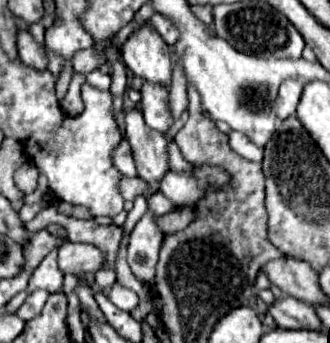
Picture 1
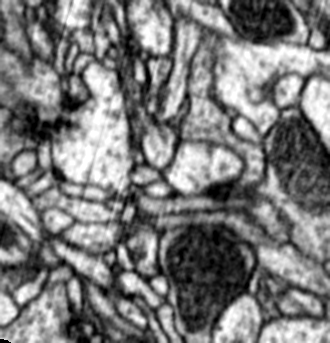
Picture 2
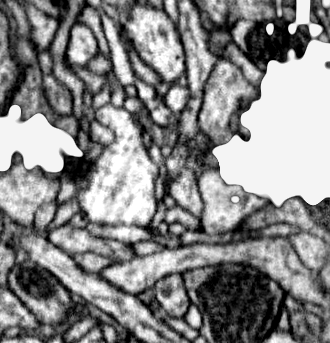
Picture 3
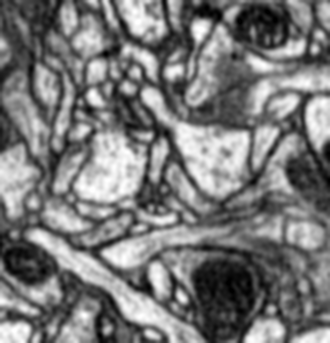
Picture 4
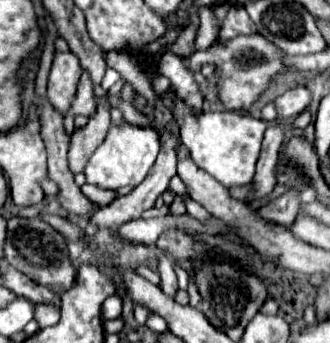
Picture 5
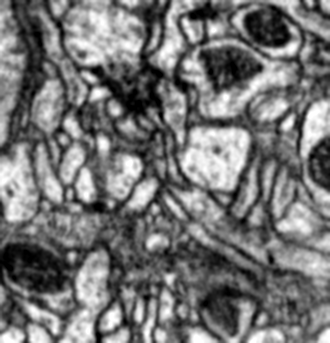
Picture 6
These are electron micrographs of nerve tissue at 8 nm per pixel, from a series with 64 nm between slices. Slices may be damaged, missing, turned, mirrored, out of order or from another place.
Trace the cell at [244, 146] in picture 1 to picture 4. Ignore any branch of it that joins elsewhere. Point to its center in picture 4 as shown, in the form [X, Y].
[216, 156]

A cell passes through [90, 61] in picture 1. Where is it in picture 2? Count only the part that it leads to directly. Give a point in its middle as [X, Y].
[84, 38]

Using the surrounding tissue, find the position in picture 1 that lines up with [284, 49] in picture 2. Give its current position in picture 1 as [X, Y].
[278, 64]

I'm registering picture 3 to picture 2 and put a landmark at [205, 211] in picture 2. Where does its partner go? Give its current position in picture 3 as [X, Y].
[233, 243]

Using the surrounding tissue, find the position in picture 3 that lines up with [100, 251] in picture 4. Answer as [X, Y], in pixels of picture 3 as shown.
[112, 271]

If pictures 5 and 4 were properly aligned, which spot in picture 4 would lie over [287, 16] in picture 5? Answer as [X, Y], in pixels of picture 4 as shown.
[267, 22]

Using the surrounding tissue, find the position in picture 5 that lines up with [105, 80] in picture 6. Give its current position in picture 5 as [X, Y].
[122, 65]

